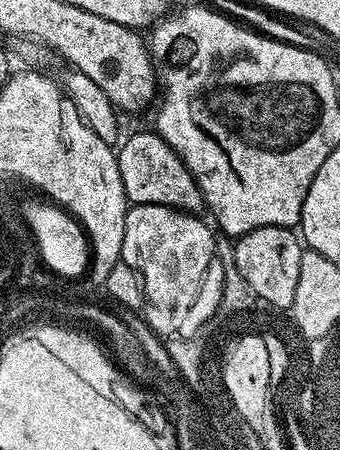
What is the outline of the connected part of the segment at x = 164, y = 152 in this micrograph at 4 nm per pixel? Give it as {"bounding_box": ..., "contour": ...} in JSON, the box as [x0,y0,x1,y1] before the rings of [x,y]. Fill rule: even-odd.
{"bounding_box":[116,130,203,214],"contour":[[[147,130],[147,132],[134,132],[125,140],[126,137],[121,141],[116,155],[120,182],[131,205],[168,206],[191,214],[203,211],[202,191],[196,178],[190,173],[188,166],[184,166],[176,150],[172,150],[172,146],[164,142],[164,138],[160,138],[153,130]]]}

